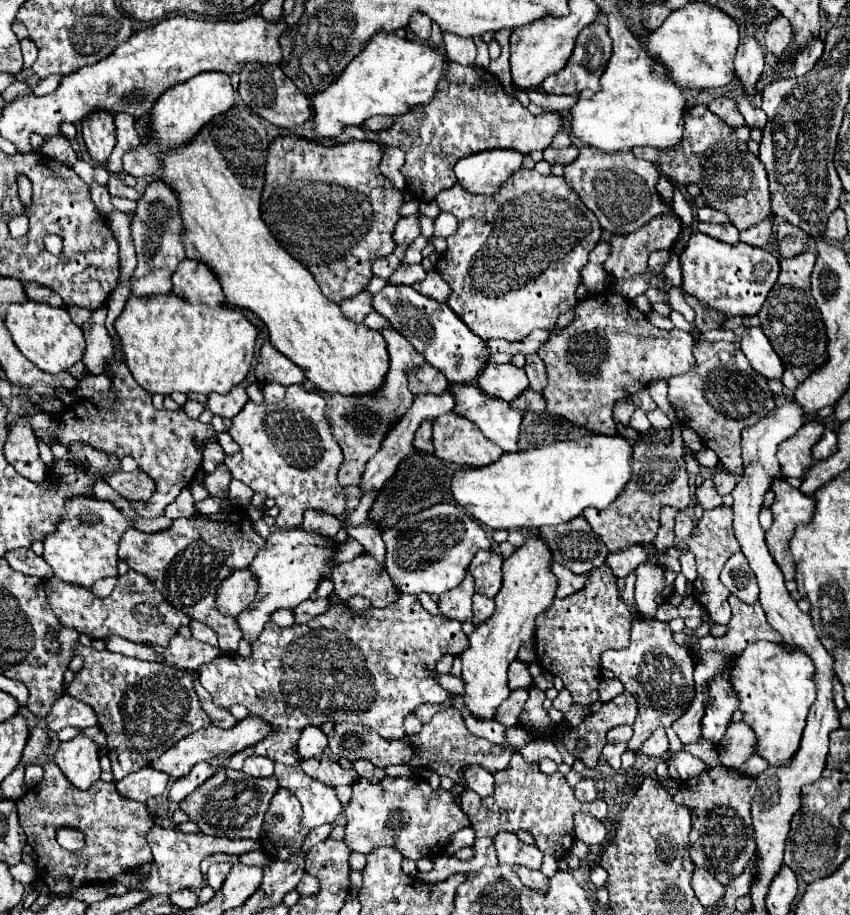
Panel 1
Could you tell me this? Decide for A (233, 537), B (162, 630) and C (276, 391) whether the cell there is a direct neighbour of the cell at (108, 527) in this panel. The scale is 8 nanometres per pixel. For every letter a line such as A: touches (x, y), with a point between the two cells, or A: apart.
A: touches (120, 540)
B: touches (70, 583)
C: apart

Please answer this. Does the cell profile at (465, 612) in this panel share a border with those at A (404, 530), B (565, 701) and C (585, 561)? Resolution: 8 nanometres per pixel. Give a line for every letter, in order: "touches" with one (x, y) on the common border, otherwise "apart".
A: touches (454, 587)
B: apart
C: apart

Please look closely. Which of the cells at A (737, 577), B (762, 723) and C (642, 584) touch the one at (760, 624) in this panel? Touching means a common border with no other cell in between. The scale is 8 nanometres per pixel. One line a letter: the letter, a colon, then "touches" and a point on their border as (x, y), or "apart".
A: touches (744, 601)
B: touches (758, 641)
C: apart

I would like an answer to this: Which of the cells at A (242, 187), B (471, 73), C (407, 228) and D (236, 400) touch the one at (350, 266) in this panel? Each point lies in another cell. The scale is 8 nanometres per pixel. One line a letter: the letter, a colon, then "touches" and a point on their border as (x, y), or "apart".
A: touches (278, 241)
B: touches (378, 142)
C: touches (393, 231)
D: apart

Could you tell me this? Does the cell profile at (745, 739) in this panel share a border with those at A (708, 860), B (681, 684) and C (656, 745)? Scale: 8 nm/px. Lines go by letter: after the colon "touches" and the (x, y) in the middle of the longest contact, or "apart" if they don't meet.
A: touches (730, 767)
B: apart
C: apart

